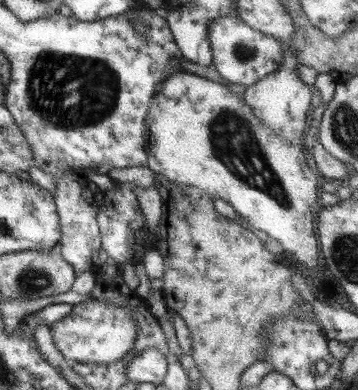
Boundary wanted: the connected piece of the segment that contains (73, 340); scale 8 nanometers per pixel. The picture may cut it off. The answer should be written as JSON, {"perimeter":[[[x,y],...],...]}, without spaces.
{"perimeter":[[[100,300],[72,305],[70,315],[54,322],[49,328],[54,346],[60,350],[64,358],[84,363],[85,365],[106,365],[118,361],[128,354],[136,343],[135,321],[128,308],[106,304]]]}

